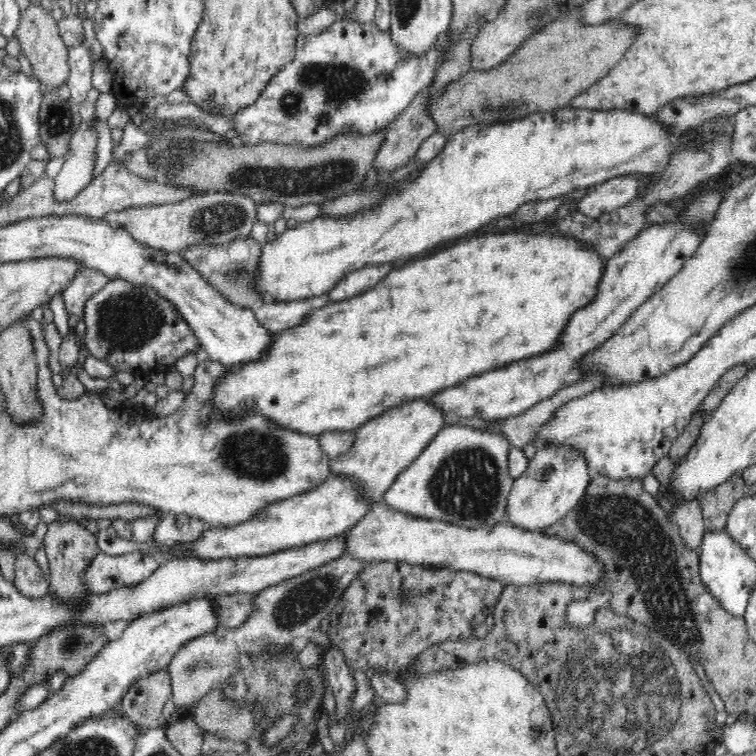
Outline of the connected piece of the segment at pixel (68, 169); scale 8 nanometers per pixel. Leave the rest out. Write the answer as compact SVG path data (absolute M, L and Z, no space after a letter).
M81 121L69 138L66 160L55 177L54 199L58 202L72 200L91 183L98 156L98 132L94 121Z

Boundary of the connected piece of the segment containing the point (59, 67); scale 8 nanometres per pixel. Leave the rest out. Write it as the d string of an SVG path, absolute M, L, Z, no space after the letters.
M31 4L21 12L20 26L18 26L14 38L28 58L32 72L44 92L56 92L56 88L64 86L69 76L68 49L59 35L58 24L51 13L41 5Z

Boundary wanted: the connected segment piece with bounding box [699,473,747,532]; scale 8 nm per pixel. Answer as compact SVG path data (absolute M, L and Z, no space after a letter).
M741 473L734 474L718 488L712 489L700 498L703 526L706 532L725 530L727 516L735 501L746 495Z

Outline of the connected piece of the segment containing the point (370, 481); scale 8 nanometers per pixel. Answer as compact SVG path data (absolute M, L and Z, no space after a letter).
M424 397L386 409L380 416L368 420L354 431L352 446L347 451L329 459L330 476L342 476L345 480L353 481L353 488L357 489L357 496L361 500L382 503L383 494L400 471L408 467L445 427L446 417Z

